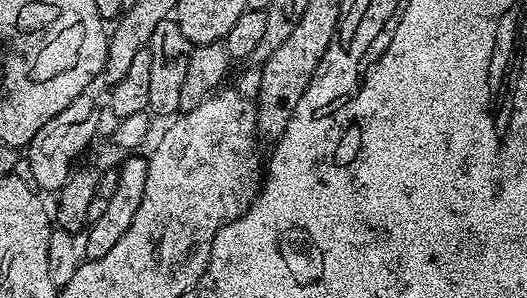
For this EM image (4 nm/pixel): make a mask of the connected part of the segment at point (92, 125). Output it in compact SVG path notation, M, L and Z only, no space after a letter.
M87 93L76 97L76 101L72 101L72 105L64 109L64 113L56 113L56 117L52 117L52 121L48 121L48 125L44 125L44 129L40 129L40 133L36 133L36 137L32 137L25 148L25 158L26 155L30 158L29 178L35 188L56 193L70 180L76 167L74 158L93 141L94 134L98 131L98 122L102 119L98 103L92 95Z

